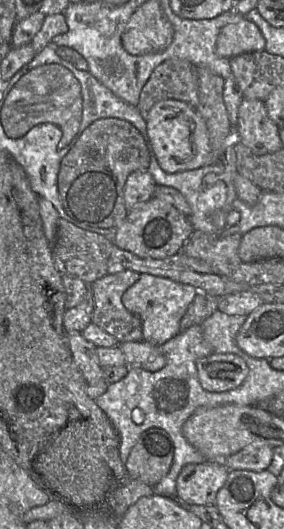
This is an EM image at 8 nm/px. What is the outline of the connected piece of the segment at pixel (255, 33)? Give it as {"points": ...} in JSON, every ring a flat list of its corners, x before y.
{"points":[[246,18,225,25,217,38,216,54,232,58,247,52,265,49,265,38,260,29]]}

